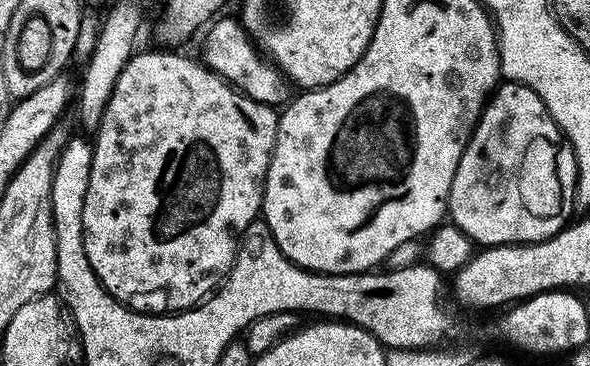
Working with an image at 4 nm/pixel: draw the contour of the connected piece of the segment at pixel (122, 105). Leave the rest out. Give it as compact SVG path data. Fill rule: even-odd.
M178 50L158 51L162 52L135 51L124 70L120 70L120 78L116 78L116 90L112 90L112 98L108 98L108 106L102 121L98 123L98 137L92 140L94 157L90 163L88 190L84 194L82 249L104 290L108 290L108 294L115 296L121 304L138 310L154 310L157 304L163 304L166 310L185 310L203 303L223 283L224 278L229 277L230 268L238 256L242 235L247 226L259 219L270 155L274 152L278 133L279 113L271 105L256 102L239 92L233 84L206 67L201 59L181 56Z

